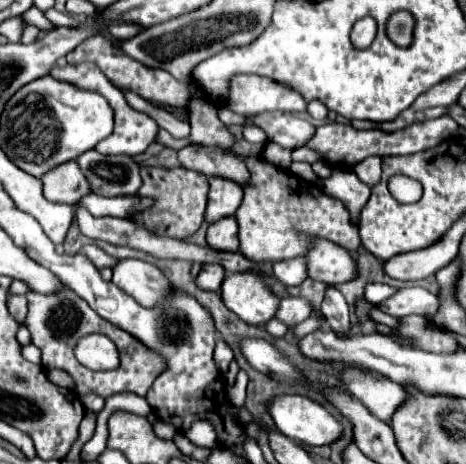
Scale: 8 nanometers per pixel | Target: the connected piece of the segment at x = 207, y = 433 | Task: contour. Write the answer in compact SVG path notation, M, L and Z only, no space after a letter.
M195 422L193 426L191 426L191 430L187 432L187 438L189 438L189 442L191 444L195 444L195 446L213 448L217 445L217 435L216 432L213 432L213 426L207 422Z

